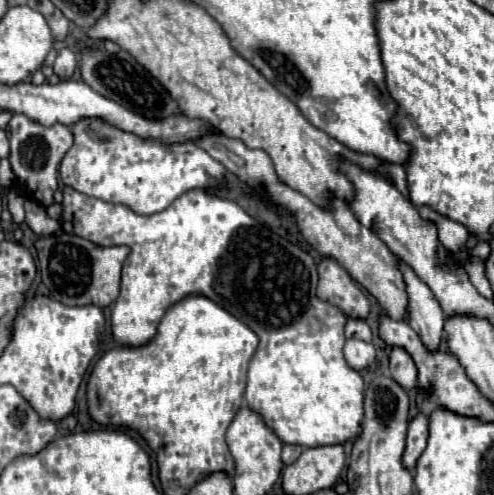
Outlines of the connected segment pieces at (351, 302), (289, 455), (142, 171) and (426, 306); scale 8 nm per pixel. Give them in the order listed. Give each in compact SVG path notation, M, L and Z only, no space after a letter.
M326 258L318 264L320 284L318 296L334 306L338 306L350 318L366 318L370 310L370 302L366 294L358 288L358 284L350 278L350 274L334 260Z
M284 444L284 450L282 450L282 462L288 466L288 464L292 464L294 460L298 460L300 454L302 454L302 446Z
M98 118L80 120L72 132L74 146L60 164L62 182L92 198L126 204L138 214L162 212L180 194L192 188L220 186L224 178L224 166L194 142L162 146L122 132Z
M400 262L400 268L404 272L404 280L406 280L406 292L408 292L408 312L410 312L410 320L408 324L414 328L414 332L420 336L422 344L430 350L436 352L444 334L444 314L440 304L434 300L434 294L430 292L430 288L426 288L426 284L422 284L418 280L418 276L414 276L412 268Z

